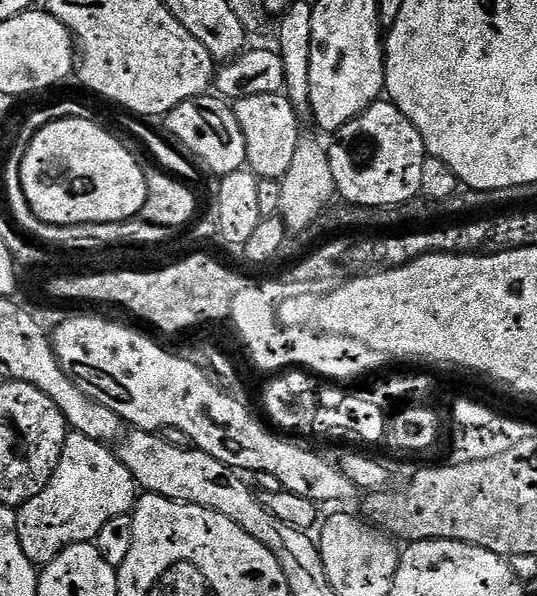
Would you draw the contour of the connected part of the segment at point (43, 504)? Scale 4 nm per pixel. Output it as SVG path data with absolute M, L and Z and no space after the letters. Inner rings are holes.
M72 431L66 437L62 457L58 461L58 469L50 477L46 489L30 501L26 501L16 511L16 528L18 529L18 541L22 541L22 550L26 557L37 565L49 563L60 551L65 551L75 543L91 543L96 535L110 521L110 517L129 514L135 508L138 498L138 484L130 469L122 465L115 450L111 446L94 441L82 433Z

